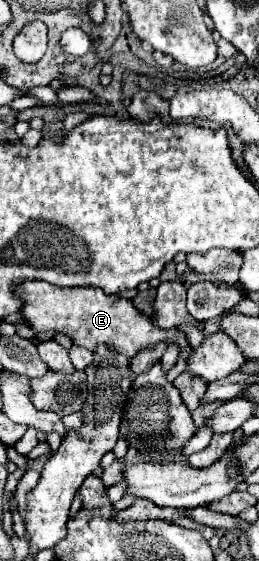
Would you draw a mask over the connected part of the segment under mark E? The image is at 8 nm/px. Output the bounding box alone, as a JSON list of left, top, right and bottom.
[16,282,192,360]

